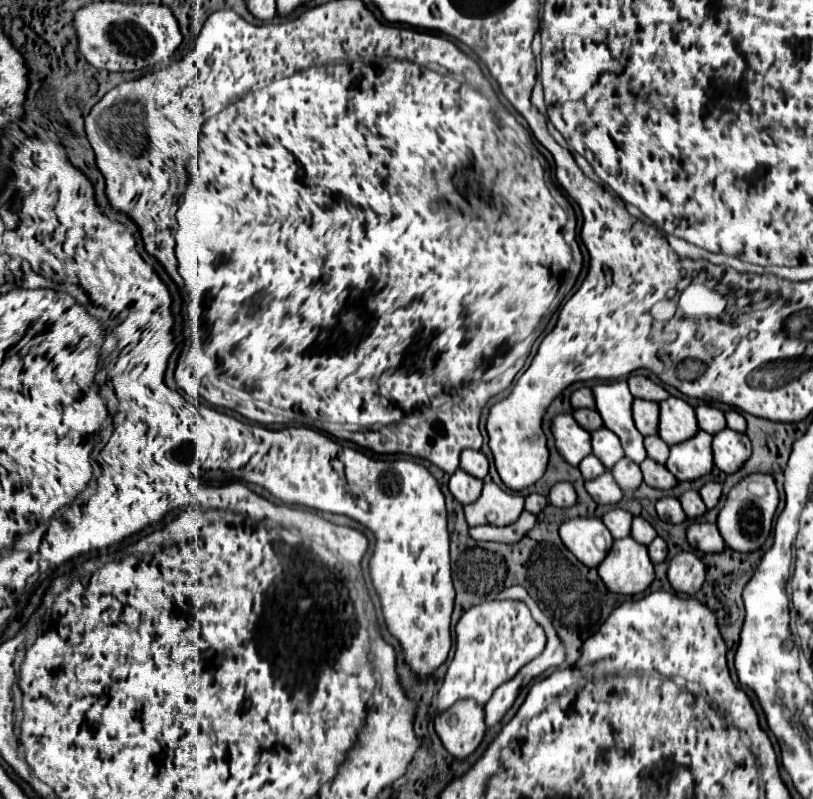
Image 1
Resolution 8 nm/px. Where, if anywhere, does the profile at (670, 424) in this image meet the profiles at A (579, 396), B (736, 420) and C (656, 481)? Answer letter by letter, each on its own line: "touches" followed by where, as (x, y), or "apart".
A: apart
B: apart
C: apart

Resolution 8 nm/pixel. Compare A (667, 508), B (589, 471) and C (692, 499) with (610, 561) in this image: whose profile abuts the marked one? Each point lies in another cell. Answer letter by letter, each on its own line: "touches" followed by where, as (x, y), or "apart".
A: apart
B: apart
C: apart

